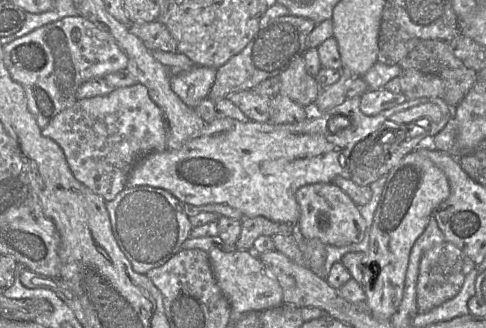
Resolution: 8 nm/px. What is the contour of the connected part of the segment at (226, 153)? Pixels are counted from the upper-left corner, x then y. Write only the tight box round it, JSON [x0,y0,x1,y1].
[126,96,453,225]

